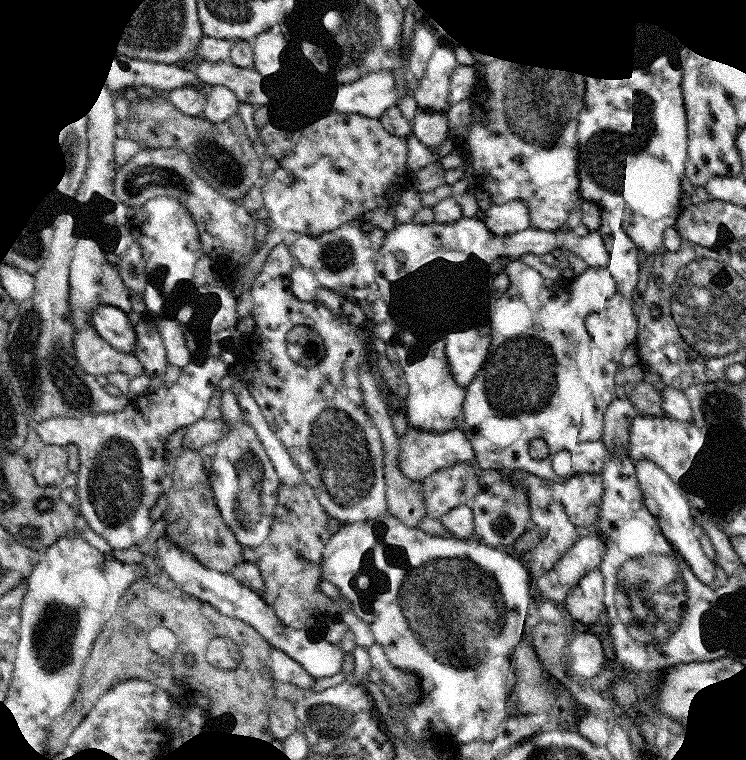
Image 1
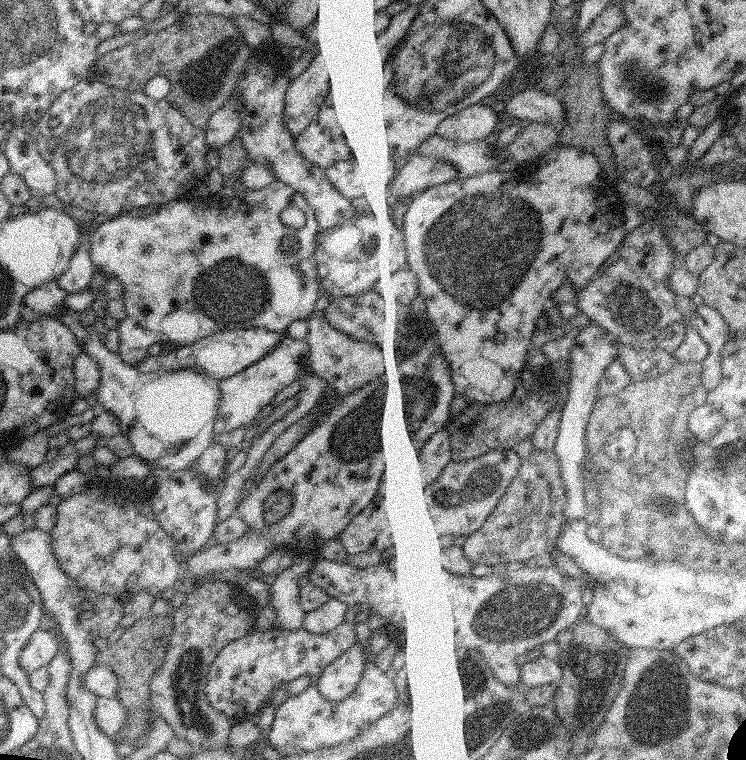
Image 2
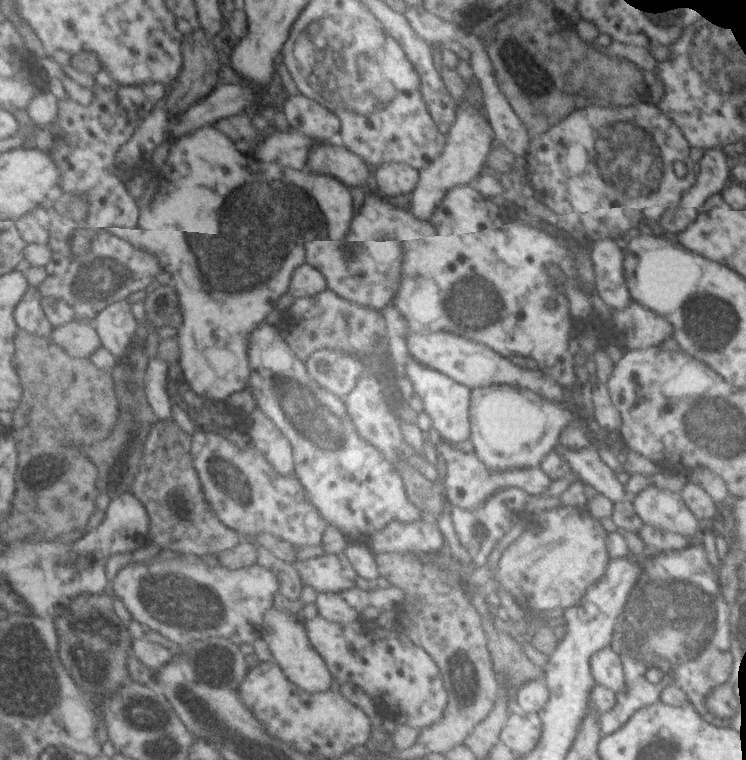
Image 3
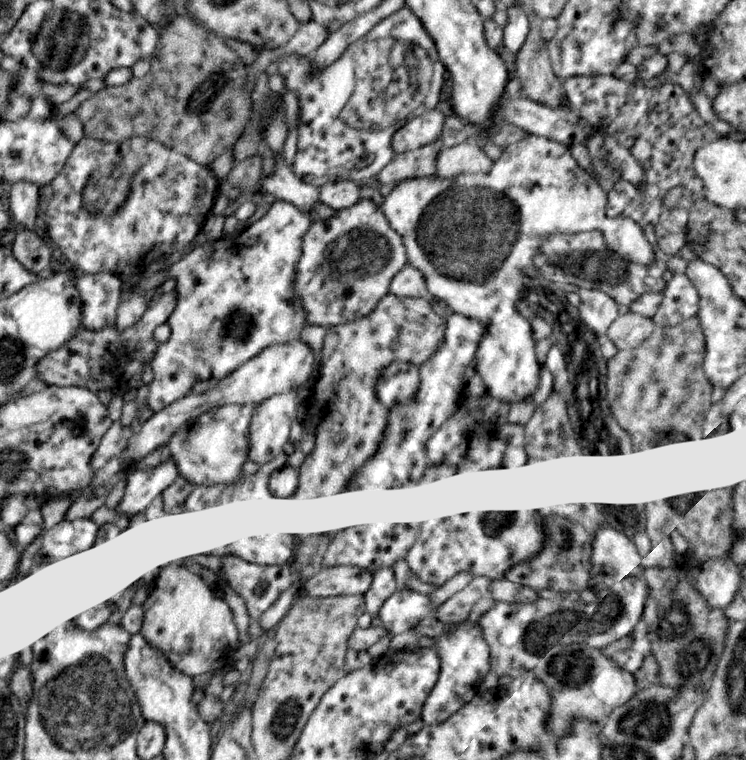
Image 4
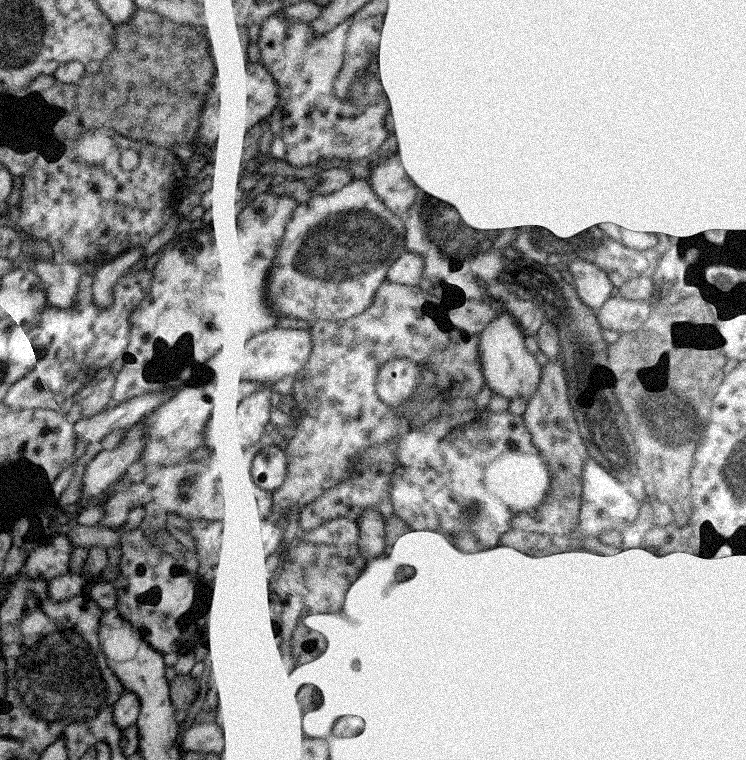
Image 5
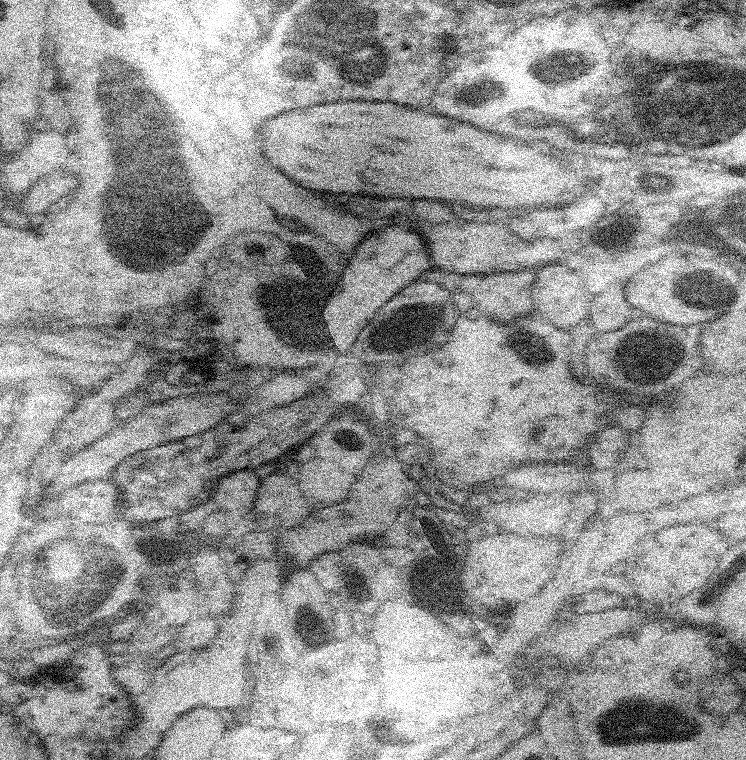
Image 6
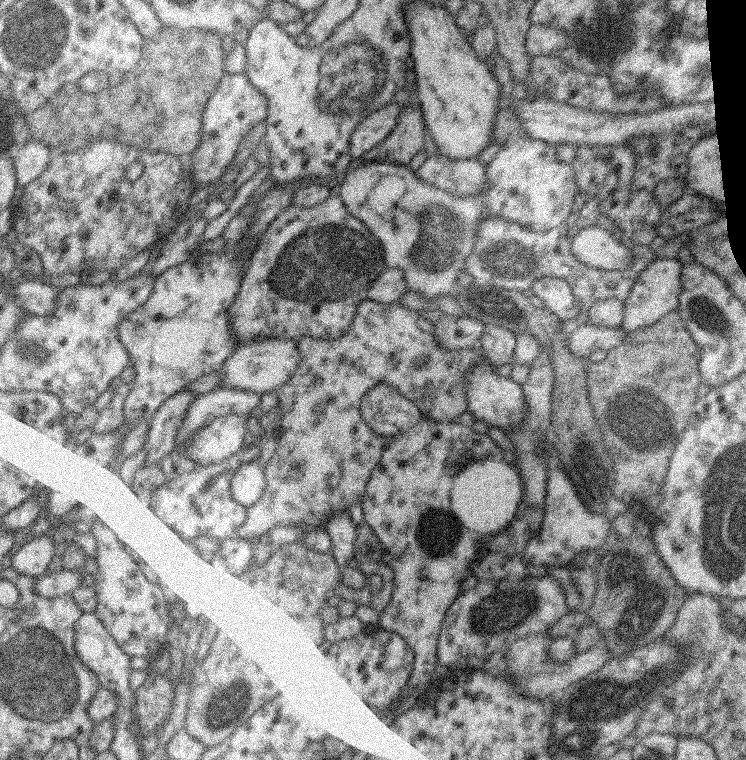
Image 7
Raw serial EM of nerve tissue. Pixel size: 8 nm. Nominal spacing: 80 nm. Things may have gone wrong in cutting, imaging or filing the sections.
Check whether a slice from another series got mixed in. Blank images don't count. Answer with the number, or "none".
6

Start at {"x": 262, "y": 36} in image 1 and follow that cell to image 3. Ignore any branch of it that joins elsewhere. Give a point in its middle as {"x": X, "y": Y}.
{"x": 605, "y": 666}

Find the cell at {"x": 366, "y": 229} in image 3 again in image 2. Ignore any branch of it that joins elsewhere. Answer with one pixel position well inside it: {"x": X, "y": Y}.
{"x": 350, "y": 259}

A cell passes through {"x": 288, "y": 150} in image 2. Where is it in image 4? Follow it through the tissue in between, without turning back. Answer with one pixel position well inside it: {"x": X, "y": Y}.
{"x": 284, "y": 185}

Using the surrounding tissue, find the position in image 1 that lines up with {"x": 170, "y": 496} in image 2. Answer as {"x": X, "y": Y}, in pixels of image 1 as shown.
{"x": 359, "y": 246}

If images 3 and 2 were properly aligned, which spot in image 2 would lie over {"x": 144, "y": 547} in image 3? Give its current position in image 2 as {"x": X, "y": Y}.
{"x": 554, "y": 565}

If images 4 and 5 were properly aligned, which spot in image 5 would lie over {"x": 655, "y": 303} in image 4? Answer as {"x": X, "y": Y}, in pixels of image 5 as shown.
{"x": 654, "y": 279}

